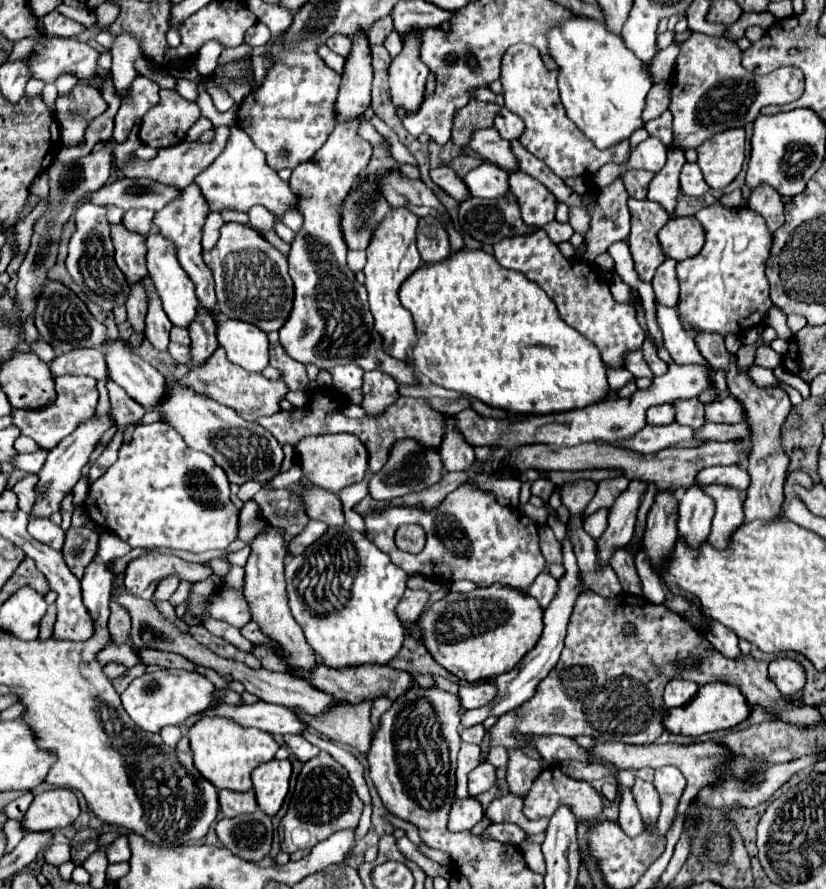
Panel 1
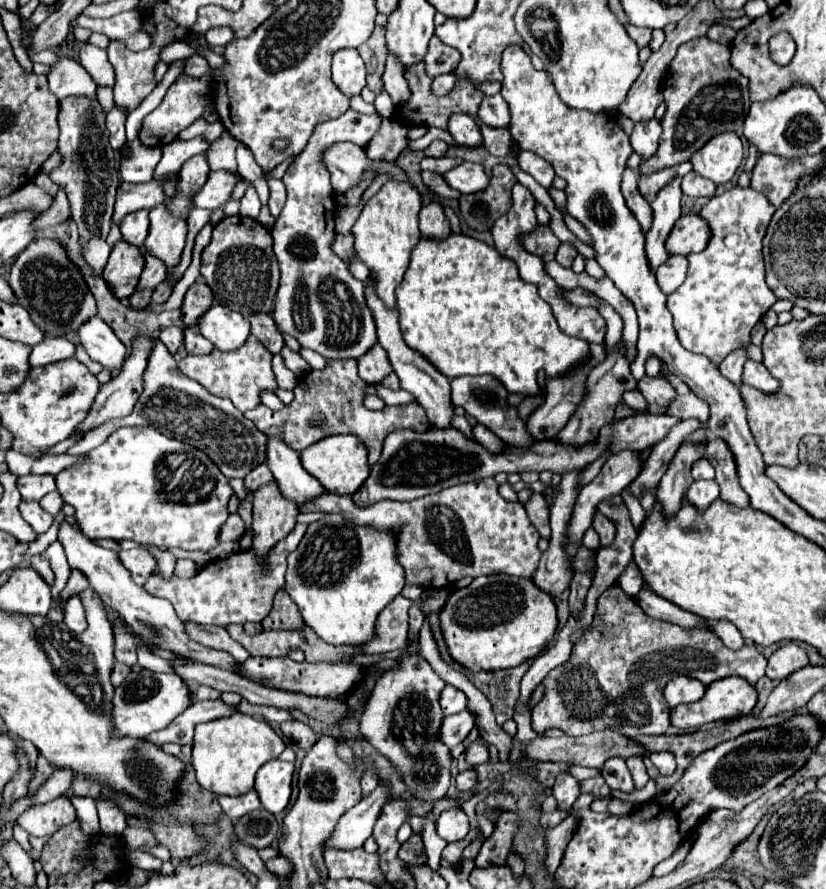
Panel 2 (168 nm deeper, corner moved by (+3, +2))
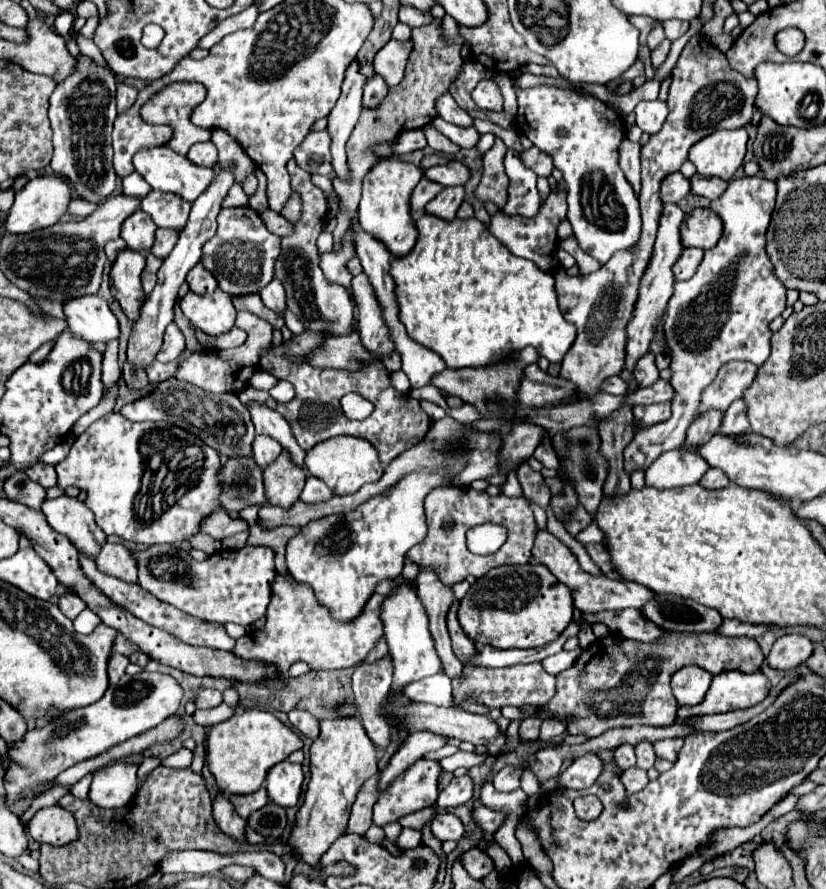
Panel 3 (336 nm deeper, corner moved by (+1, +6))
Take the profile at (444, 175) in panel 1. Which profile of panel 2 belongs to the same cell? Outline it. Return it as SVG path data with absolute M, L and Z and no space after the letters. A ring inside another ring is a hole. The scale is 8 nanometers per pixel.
M424 170L424 172L422 172L422 180L424 180L424 184L426 184L432 192L436 192L438 196L444 196L444 198L460 198L458 190L446 186L446 180L444 180L440 174L436 174L436 172Z

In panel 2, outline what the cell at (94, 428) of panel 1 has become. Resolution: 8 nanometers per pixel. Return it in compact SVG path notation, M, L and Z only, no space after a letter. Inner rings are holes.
M140 336L134 340L134 350L132 350L132 356L124 362L124 368L122 372L108 384L104 384L88 412L88 416L78 424L78 430L74 430L76 434L88 434L92 430L96 430L98 426L102 426L104 422L108 420L114 420L114 418L126 418L126 414L130 414L130 410L134 408L134 404L138 402L138 396L142 394L142 372L146 368L146 362L148 362L148 354L152 350L152 340L146 338L146 336Z

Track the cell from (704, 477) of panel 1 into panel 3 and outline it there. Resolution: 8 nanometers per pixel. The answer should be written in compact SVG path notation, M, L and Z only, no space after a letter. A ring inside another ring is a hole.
M676 448L660 454L646 470L646 484L654 488L678 488L696 484L708 470L708 462L692 450Z

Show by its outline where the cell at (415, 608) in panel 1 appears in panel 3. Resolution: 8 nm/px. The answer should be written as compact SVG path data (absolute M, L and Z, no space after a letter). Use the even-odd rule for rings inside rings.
M276 574L272 582L272 598L266 610L266 626L252 636L246 634L238 638L232 654L242 660L270 664L278 670L278 674L286 674L288 668L298 660L306 662L312 670L340 670L356 666L358 662L364 662L366 654L384 634L384 626L380 622L382 600L384 596L372 594L360 618L354 618L352 622L336 622L328 614L328 608L316 602L310 586L304 586L304 582L296 582L290 574Z

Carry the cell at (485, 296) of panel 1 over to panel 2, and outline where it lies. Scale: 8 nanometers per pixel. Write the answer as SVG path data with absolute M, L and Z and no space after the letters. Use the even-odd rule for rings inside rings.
M450 234L442 242L422 238L412 250L404 280L396 288L396 300L406 344L420 352L446 378L458 378L460 374L490 374L510 394L538 396L542 388L536 372L544 370L546 378L558 378L588 362L590 344L560 332L550 306L538 296L534 284L526 284L518 276L516 264L502 258L484 242L462 234Z

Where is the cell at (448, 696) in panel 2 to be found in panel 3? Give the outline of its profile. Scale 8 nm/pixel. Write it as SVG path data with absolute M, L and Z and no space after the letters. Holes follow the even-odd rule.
M444 672L434 674L432 678L424 678L420 682L412 682L412 686L404 690L404 694L408 694L408 698L412 698L414 702L452 706L452 684Z

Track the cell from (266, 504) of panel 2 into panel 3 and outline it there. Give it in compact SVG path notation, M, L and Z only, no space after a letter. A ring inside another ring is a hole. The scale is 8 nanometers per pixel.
M282 450L276 462L264 468L264 486L270 504L284 508L292 506L298 500L306 478L306 470L300 470L300 466L292 466L288 450Z

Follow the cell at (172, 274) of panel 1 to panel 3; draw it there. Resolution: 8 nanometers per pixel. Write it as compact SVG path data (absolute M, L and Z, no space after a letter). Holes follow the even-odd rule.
M152 190L140 202L140 208L146 214L150 214L150 218L158 228L178 228L178 230L184 228L190 206L192 206L190 202L176 198L176 194L164 194L160 190Z

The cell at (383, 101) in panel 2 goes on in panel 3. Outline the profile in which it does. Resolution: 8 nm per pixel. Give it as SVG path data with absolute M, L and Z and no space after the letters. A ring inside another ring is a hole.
M390 38L390 42L376 54L374 68L378 74L386 78L390 88L402 80L410 52L412 52L412 40Z

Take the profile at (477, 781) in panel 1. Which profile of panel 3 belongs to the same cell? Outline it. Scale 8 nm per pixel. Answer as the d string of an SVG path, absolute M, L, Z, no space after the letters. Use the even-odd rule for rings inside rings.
M468 776L454 778L438 796L436 808L454 808L472 798L472 780Z

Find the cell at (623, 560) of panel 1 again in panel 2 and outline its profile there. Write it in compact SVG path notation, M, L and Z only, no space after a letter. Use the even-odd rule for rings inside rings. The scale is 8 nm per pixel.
M596 512L592 526L594 526L594 530L600 534L600 546L610 546L610 544L614 542L616 526L614 526L614 522L612 522L612 520L608 520L604 514Z

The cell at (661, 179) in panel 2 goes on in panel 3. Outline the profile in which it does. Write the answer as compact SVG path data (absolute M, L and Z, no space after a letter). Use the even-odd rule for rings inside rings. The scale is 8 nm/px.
M674 172L662 180L660 198L664 204L680 202L688 192L690 192L690 180L684 178L680 172Z

